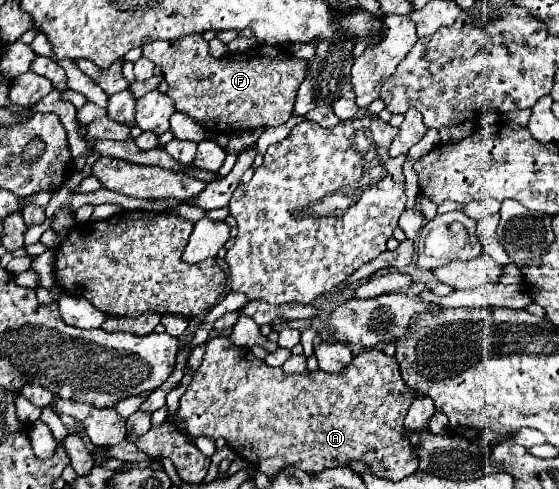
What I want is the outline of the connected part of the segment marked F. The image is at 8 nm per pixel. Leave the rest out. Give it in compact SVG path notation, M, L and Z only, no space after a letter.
M191 34L183 40L149 42L141 50L145 58L161 68L169 84L167 94L175 100L177 112L197 120L211 134L285 124L293 116L297 90L307 72L307 60L295 58L281 46L259 44L239 56L213 58L201 34Z

